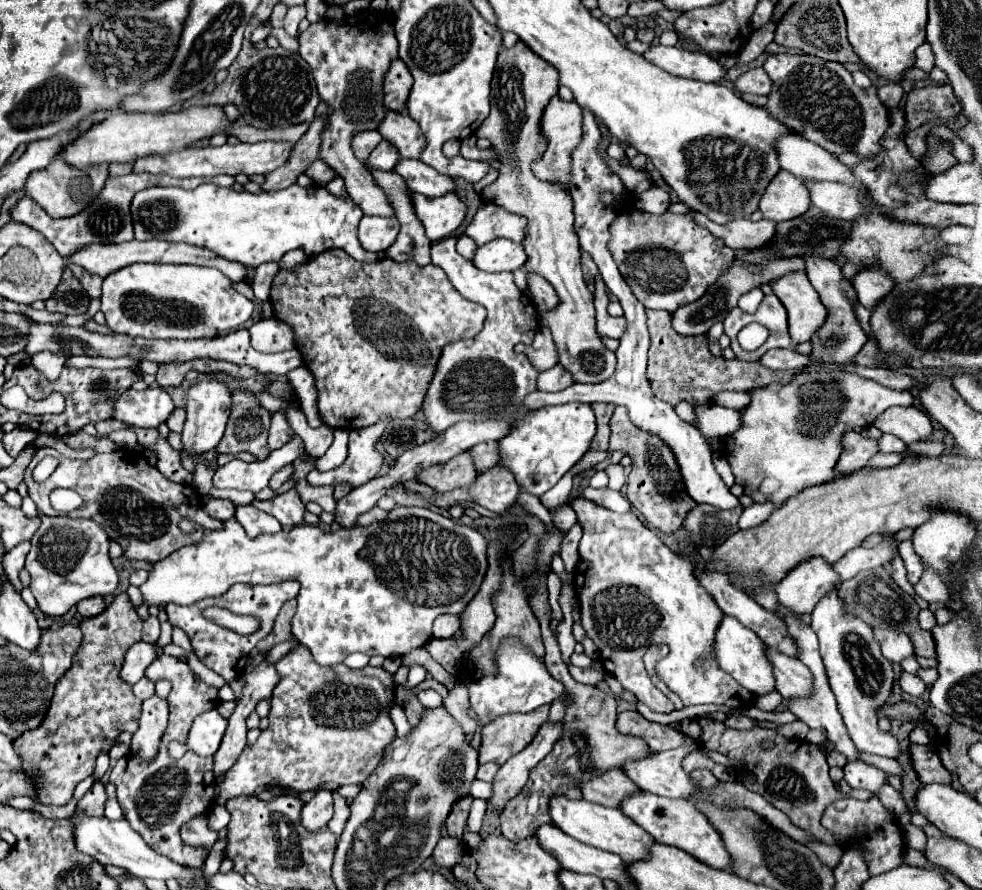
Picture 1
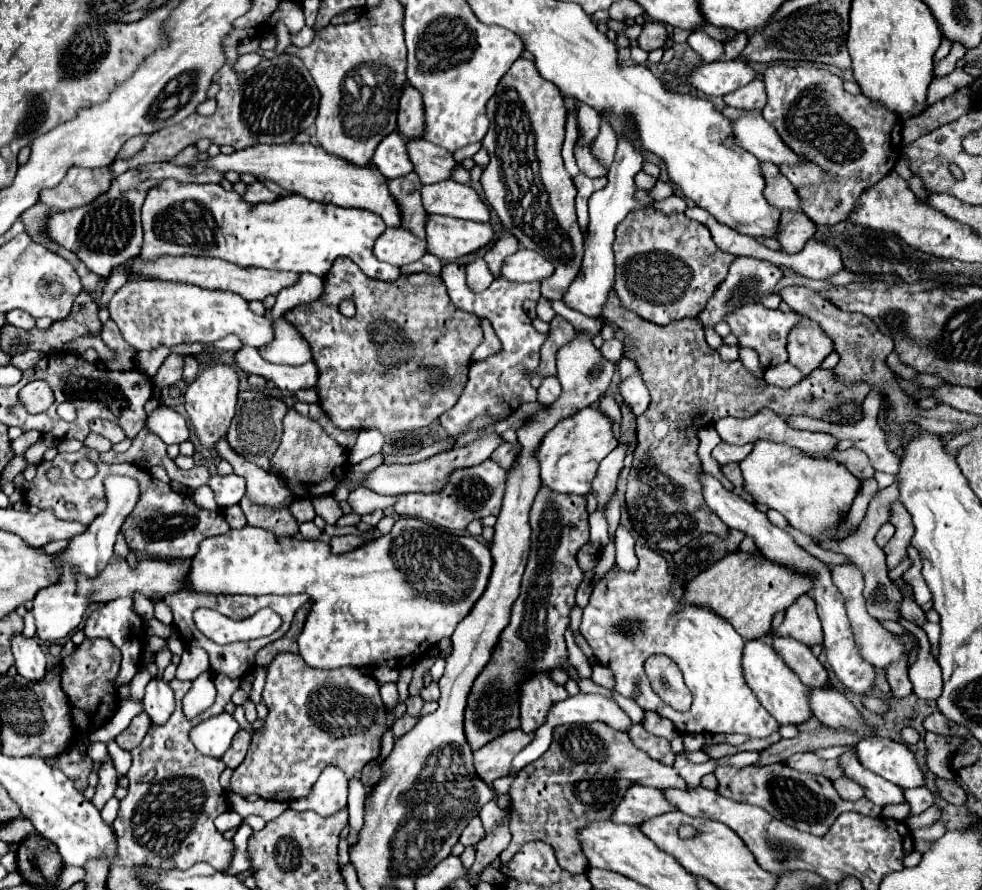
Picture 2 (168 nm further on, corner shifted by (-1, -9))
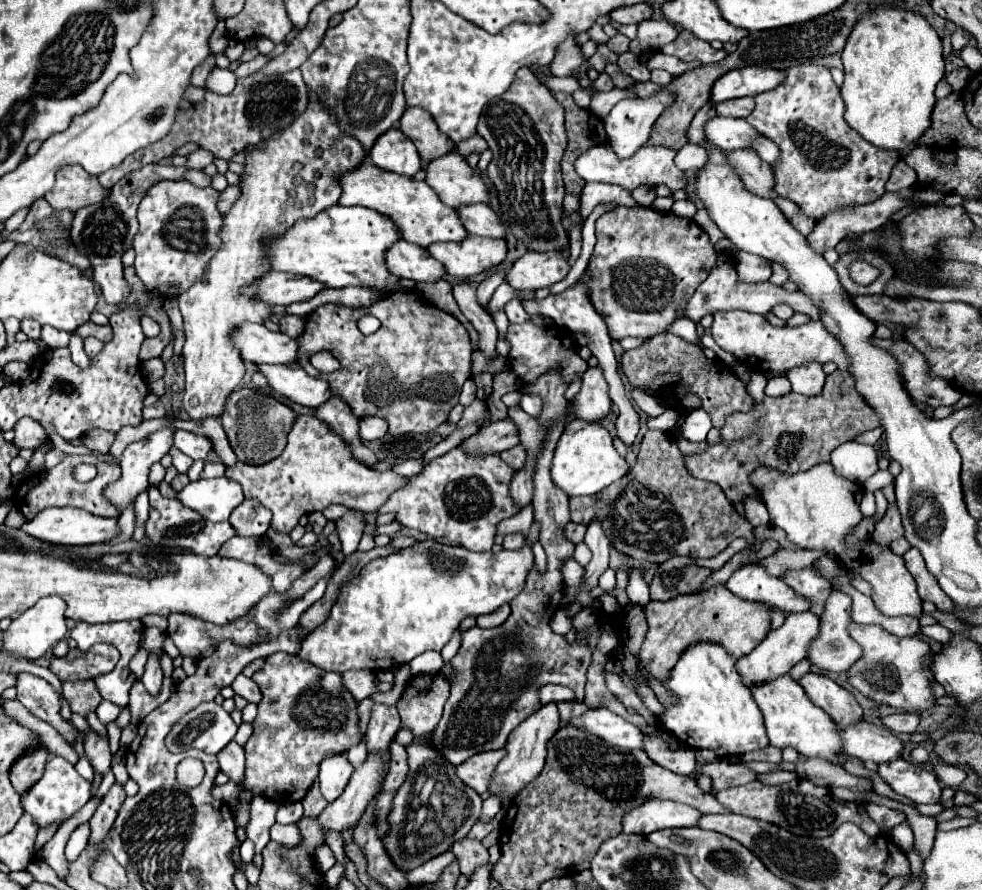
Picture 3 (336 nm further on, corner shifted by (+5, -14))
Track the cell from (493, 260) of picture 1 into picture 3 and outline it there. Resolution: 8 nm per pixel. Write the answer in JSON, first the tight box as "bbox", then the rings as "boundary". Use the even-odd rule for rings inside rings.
{"bbox":[506,252,570,290],"boundary":[[[528,252],[510,268],[506,282],[516,290],[538,290],[560,282],[570,272],[562,252]]]}

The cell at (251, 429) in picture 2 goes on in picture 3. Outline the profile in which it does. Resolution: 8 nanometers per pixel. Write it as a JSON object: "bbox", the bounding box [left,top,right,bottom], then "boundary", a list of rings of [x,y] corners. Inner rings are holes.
{"bbox":[220,388,296,464],"boundary":[[[240,388],[240,390],[234,390],[230,398],[226,398],[226,406],[224,406],[220,420],[230,440],[230,446],[236,452],[240,462],[266,464],[282,454],[288,442],[286,436],[292,430],[296,414],[292,408],[278,402],[274,396],[262,394],[254,388]]]}

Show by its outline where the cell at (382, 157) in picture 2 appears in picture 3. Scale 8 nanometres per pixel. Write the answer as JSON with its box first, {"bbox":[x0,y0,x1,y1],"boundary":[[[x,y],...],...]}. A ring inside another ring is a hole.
{"bbox":[370,128,422,176],"boundary":[[[390,128],[374,142],[370,160],[382,170],[404,176],[414,176],[422,168],[422,160],[414,142],[406,138],[400,128]]]}

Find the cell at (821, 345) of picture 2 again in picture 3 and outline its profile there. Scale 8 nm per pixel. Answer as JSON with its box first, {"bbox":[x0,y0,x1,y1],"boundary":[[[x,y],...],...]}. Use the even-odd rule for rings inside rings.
{"bbox":[788,362,826,396],"boundary":[[[810,362],[806,366],[792,368],[788,372],[788,380],[792,384],[792,392],[804,396],[818,396],[826,382],[826,374],[818,362]]]}

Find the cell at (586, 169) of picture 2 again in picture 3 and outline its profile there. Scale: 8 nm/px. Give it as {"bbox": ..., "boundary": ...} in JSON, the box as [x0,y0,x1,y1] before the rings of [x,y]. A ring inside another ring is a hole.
{"bbox":[574,144,686,190],"boundary":[[[608,144],[592,146],[582,156],[576,158],[574,170],[578,174],[582,174],[582,178],[586,182],[616,182],[624,190],[634,190],[640,184],[648,184],[648,186],[664,184],[670,190],[684,190],[686,188],[686,176],[674,164],[674,152],[670,148],[662,148],[662,146],[642,146],[634,156],[630,156],[626,160],[618,160],[614,150],[610,150]]]}

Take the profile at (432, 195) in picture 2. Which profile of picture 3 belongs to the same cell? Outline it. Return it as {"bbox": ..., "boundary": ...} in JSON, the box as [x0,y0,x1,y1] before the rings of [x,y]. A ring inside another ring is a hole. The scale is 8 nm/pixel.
{"bbox":[458,204,506,238],"boundary":[[[484,204],[458,208],[466,230],[472,236],[488,236],[488,238],[506,238],[506,228],[498,214]]]}

